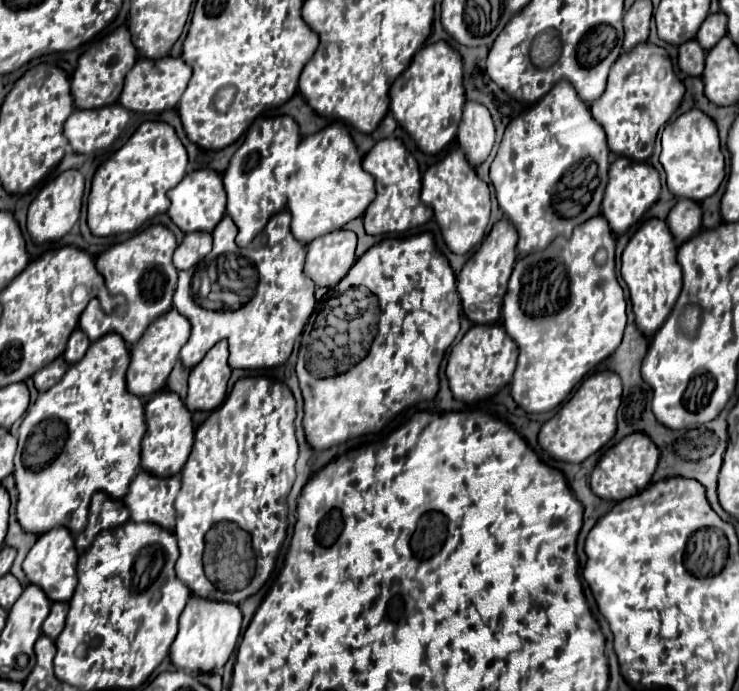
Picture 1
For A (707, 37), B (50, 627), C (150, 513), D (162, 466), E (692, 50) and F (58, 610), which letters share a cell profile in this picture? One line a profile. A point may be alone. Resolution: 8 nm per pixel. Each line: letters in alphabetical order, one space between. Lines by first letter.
A
B F
C
D
E

